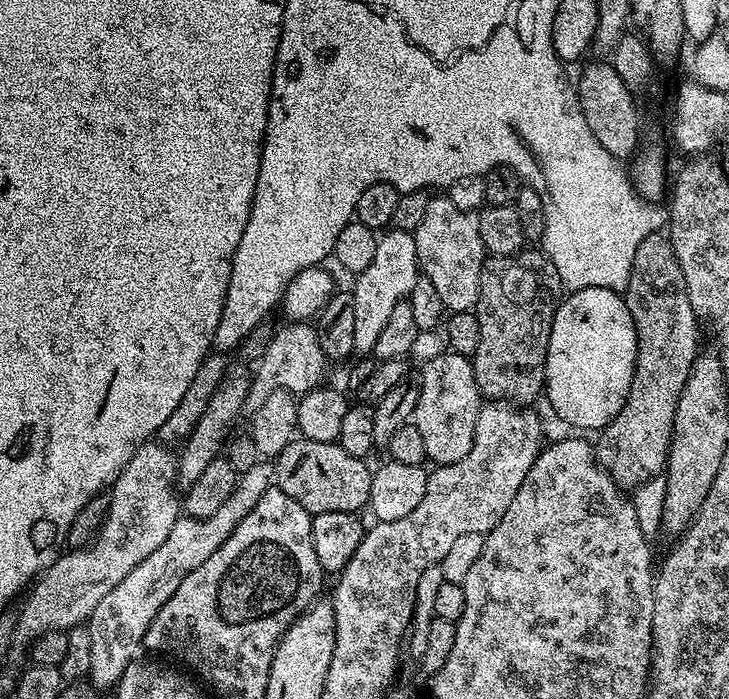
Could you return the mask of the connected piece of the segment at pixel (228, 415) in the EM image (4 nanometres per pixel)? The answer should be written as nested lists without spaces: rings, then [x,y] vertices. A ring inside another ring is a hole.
[[[233,363],[224,373],[222,382],[216,387],[216,393],[212,395],[206,406],[206,414],[202,414],[202,418],[198,418],[194,430],[182,445],[184,453],[179,453],[176,461],[176,479],[181,489],[186,490],[190,486],[194,486],[194,482],[198,482],[199,476],[205,472],[206,466],[210,466],[210,462],[214,462],[221,455],[232,432],[230,430],[240,416],[240,411],[245,411],[248,403],[249,383],[249,369],[244,369],[240,364]]]

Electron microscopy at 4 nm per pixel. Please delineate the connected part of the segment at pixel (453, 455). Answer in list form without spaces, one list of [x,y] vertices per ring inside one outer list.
[[[451,350],[443,351],[433,360],[426,361],[420,372],[414,417],[418,431],[422,433],[428,460],[436,466],[453,464],[458,458],[470,454],[474,426],[482,407],[471,359]]]

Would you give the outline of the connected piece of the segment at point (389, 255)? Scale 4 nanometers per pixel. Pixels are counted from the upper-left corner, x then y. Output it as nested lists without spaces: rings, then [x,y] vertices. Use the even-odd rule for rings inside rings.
[[[399,230],[385,231],[378,239],[373,261],[355,277],[356,288],[351,289],[354,302],[353,353],[371,353],[374,342],[378,342],[378,333],[386,327],[394,306],[398,306],[400,300],[408,299],[410,290],[414,290],[414,282],[420,275],[422,273],[416,253],[415,235]]]

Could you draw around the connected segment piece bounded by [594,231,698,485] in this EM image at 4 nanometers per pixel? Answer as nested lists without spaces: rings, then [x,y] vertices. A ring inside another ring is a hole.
[[[663,231],[651,232],[642,238],[622,295],[630,310],[630,318],[634,318],[634,330],[638,334],[636,369],[630,382],[626,406],[618,410],[609,424],[599,429],[597,436],[600,437],[594,440],[594,451],[596,456],[604,456],[604,460],[608,456],[608,464],[618,474],[617,484],[620,485],[623,480],[638,481],[638,476],[645,476],[642,478],[642,484],[645,484],[665,471],[678,398],[682,398],[686,378],[698,355],[698,317],[690,306],[686,278],[682,274],[682,266],[678,266],[672,241]],[[626,458],[644,468],[626,468]]]

